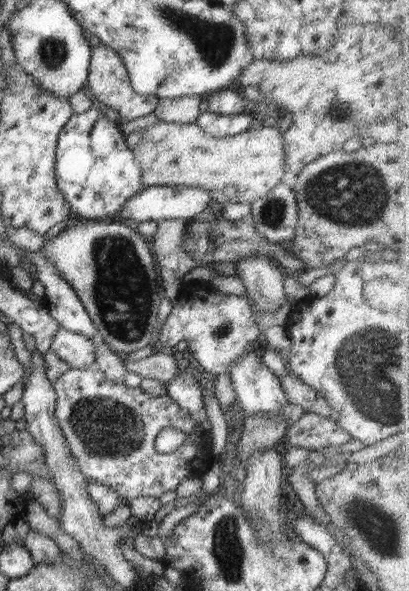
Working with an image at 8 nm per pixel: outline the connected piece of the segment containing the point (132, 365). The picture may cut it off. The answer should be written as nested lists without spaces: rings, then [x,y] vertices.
[[[173,351],[154,352],[141,360],[129,360],[123,355],[123,365],[127,373],[134,372],[143,379],[152,378],[166,383],[174,380],[182,370],[180,360],[176,360]]]

